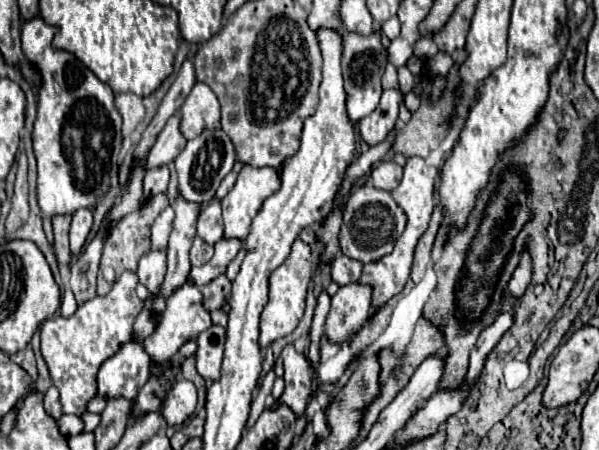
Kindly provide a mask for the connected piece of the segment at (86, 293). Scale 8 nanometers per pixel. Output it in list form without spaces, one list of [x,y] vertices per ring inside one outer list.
[[[111,210],[105,214],[97,236],[85,246],[85,250],[77,258],[77,262],[71,264],[69,286],[77,298],[77,304],[83,304],[83,302],[91,300],[91,296],[95,296],[95,278],[97,278],[97,268],[99,268],[99,260],[101,260],[101,250],[103,250],[109,230],[119,222],[119,220],[111,220],[109,214],[111,214]]]

